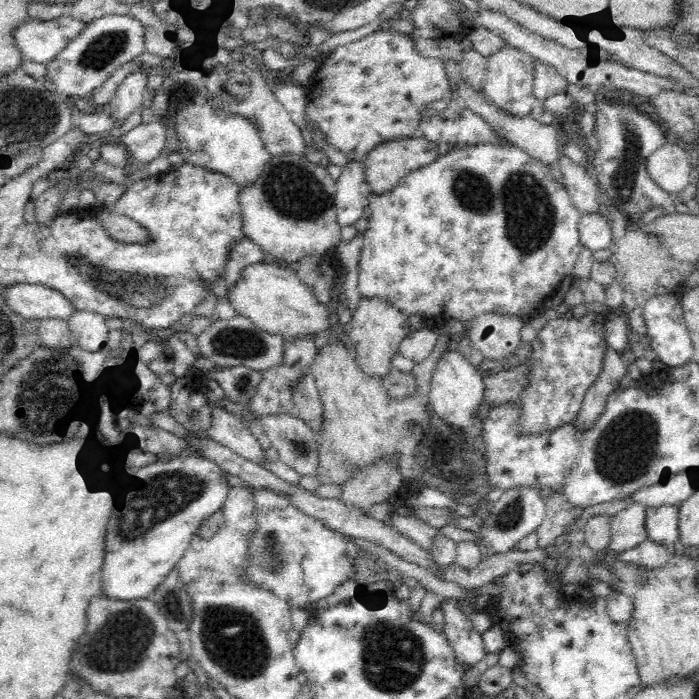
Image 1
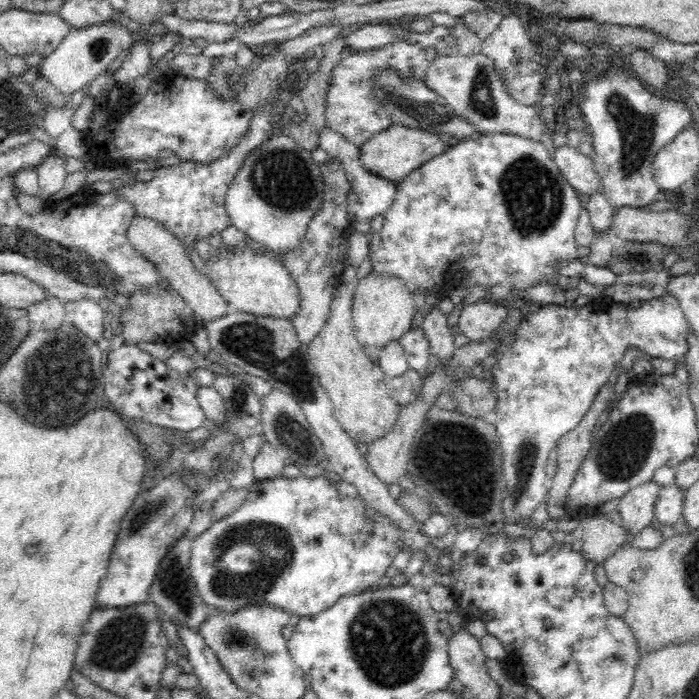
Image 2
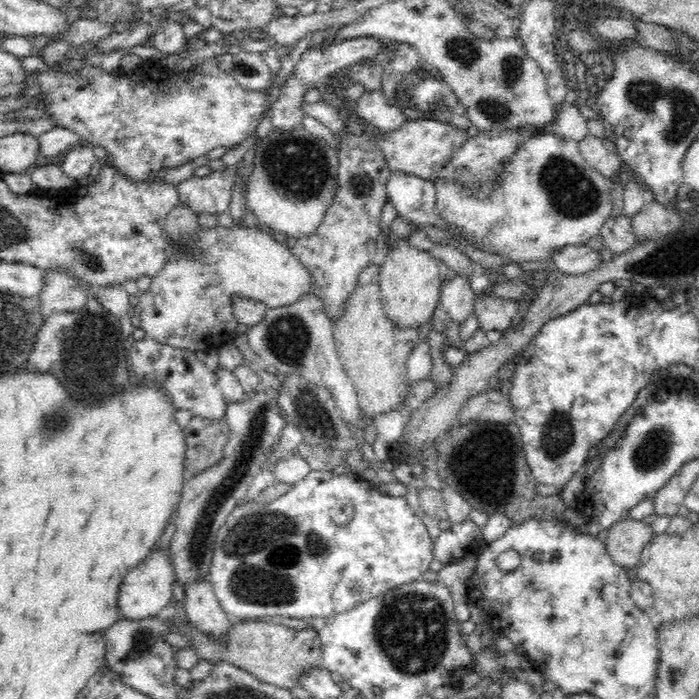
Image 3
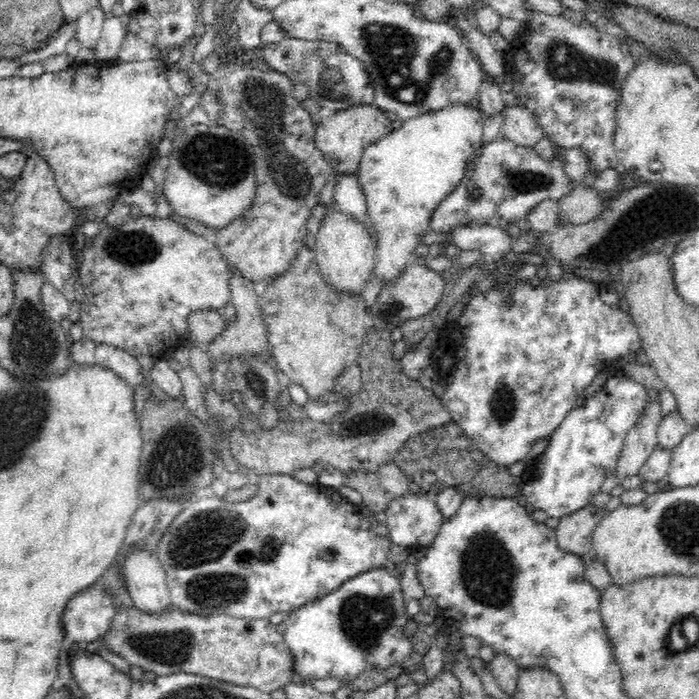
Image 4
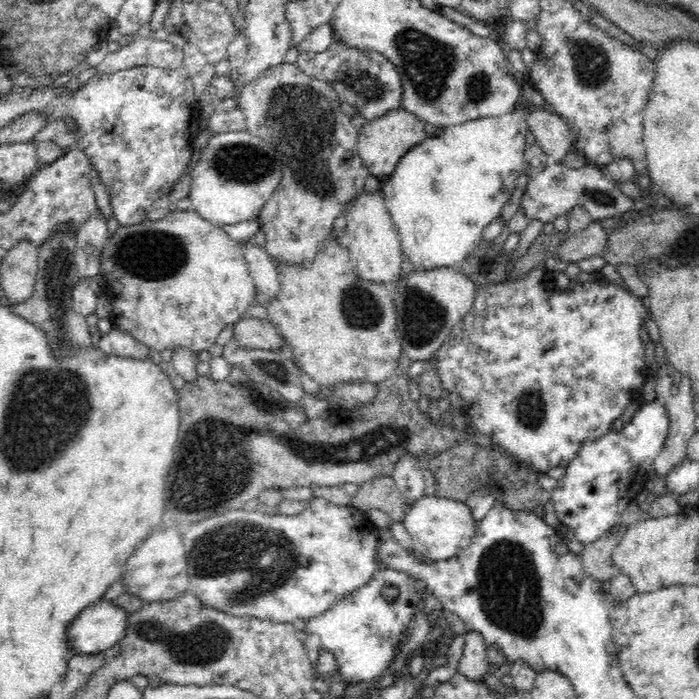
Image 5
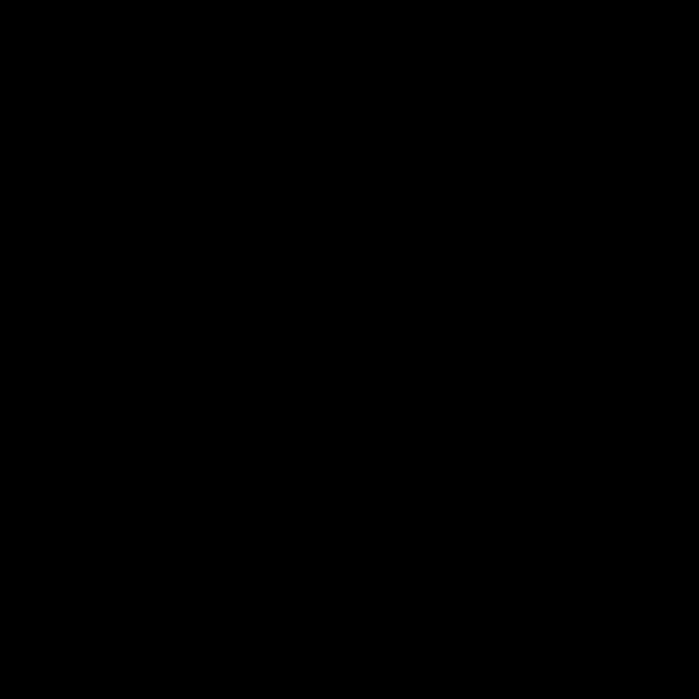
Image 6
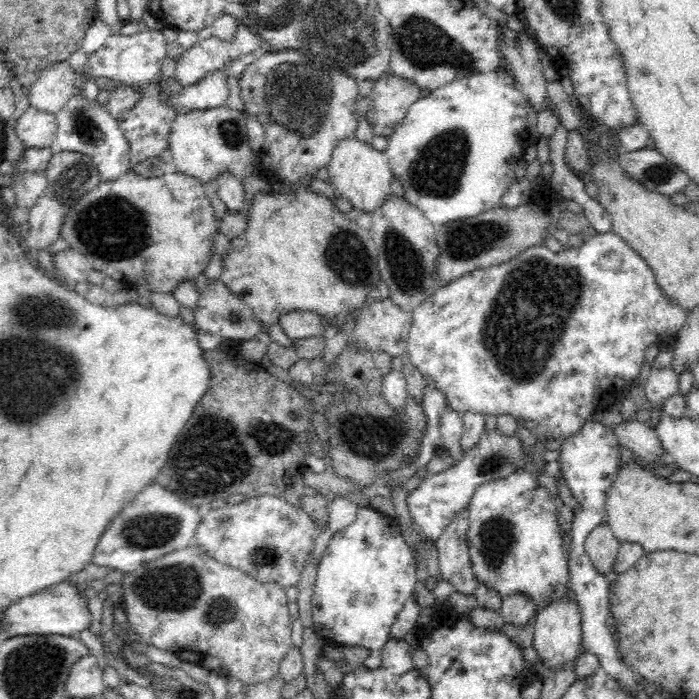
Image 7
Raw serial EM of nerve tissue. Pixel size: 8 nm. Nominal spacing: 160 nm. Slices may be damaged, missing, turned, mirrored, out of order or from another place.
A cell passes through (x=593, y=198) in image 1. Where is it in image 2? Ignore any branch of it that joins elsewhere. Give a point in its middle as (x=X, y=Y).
(x=577, y=170)

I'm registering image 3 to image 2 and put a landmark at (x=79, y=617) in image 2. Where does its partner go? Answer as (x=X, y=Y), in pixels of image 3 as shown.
(x=106, y=617)

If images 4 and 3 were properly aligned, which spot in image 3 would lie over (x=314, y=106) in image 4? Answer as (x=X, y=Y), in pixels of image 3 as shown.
(x=383, y=104)

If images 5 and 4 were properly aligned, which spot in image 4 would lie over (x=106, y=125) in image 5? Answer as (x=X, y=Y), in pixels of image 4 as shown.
(x=66, y=119)

